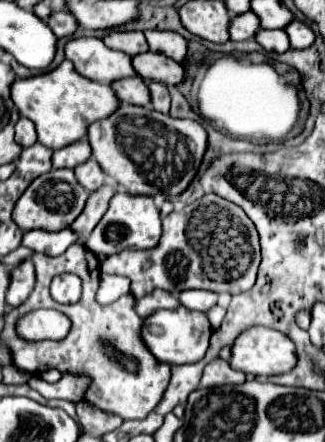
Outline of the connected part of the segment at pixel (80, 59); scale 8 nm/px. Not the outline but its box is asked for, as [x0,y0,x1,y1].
[65,38,137,82]

